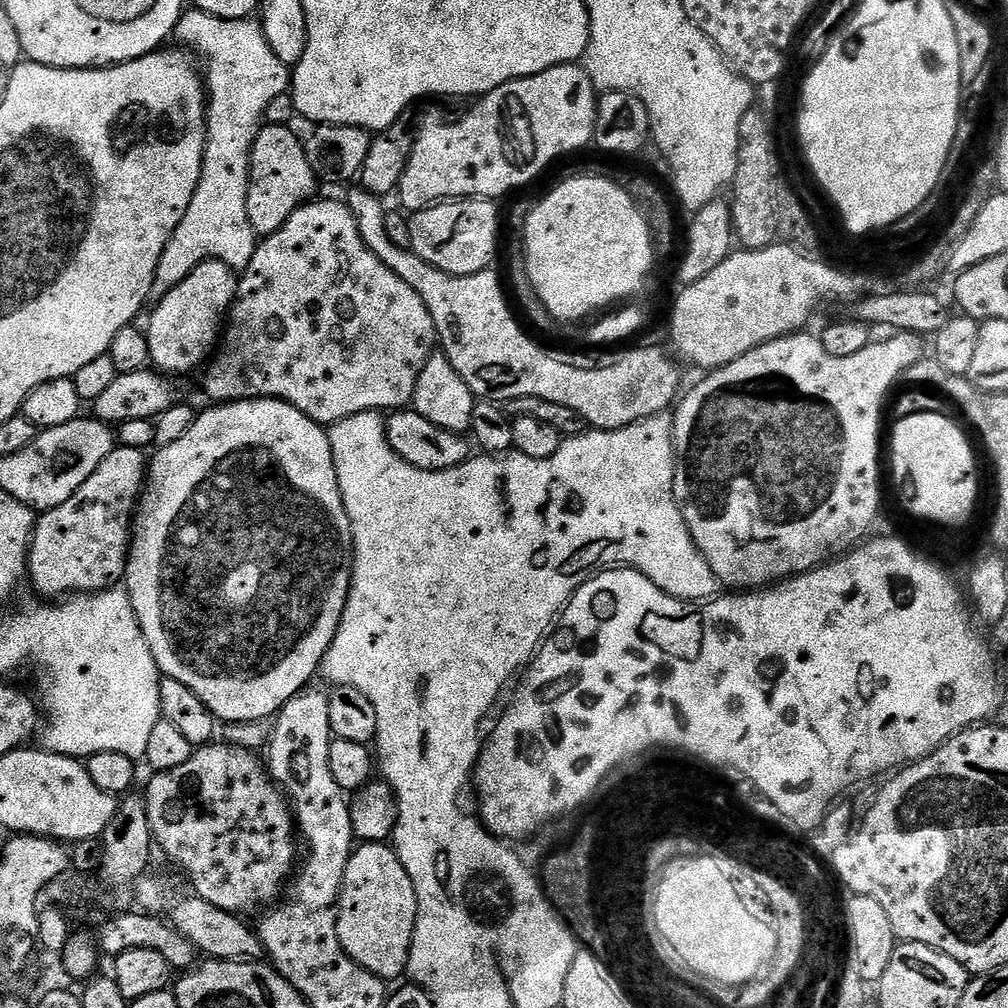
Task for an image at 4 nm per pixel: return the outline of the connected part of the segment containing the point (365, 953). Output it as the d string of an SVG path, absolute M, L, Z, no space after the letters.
M364 842L353 851L346 866L338 911L338 938L348 957L385 982L399 981L399 976L403 977L408 967L412 935L416 929L416 895L414 882L410 882L410 874L406 874L406 866L402 866L395 847L384 842Z

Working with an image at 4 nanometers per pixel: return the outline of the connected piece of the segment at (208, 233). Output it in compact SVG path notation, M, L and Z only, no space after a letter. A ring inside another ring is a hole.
M188 10L176 23L174 36L175 39L185 40L189 49L197 48L204 55L208 141L204 144L204 165L198 190L194 190L194 198L190 198L190 206L186 206L186 218L178 222L178 230L174 230L170 242L166 242L166 250L162 250L162 258L154 274L151 299L156 302L170 294L170 290L178 286L178 282L189 276L203 260L221 260L234 270L242 270L250 262L258 243L256 231L250 226L250 218L246 214L252 143L260 133L266 106L270 106L274 98L285 95L290 88L289 65L284 64L282 58L274 54L274 50L270 50L270 42L266 42L264 29L255 19L219 20L217 16L199 10Z

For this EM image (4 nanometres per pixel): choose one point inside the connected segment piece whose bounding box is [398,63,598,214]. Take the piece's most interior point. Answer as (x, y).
(518, 130)

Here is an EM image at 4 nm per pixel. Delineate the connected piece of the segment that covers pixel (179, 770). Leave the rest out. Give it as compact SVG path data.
M231 742L220 743L197 748L182 766L174 766L174 770L158 772L151 777L153 780L146 791L148 817L153 841L159 851L161 848L188 875L191 891L210 902L210 906L218 906L218 910L245 914L259 908L267 909L281 899L297 863L292 835L295 837L298 829L292 806L272 779L265 761L261 757L259 760L256 757L259 755L251 748L241 748Z

